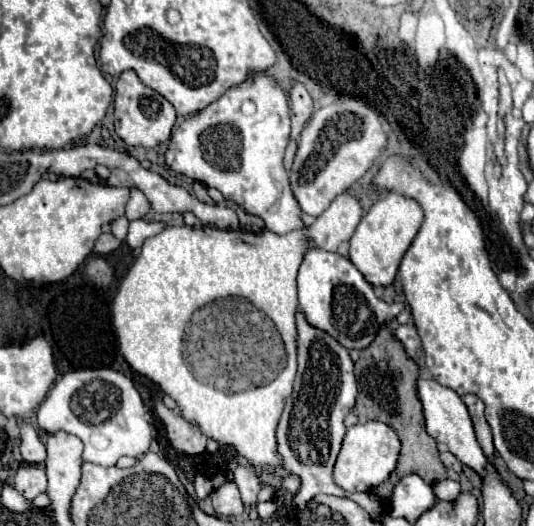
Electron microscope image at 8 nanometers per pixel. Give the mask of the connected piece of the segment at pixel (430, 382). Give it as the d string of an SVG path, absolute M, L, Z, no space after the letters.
M419 379L417 381L417 397L423 405L423 415L425 415L425 429L427 433L437 441L437 443L445 443L449 447L449 451L467 467L471 467L477 475L483 475L485 471L485 465L487 465L487 459L475 439L475 431L473 431L473 423L471 423L471 417L469 417L469 411L463 403L463 399L439 385L435 379Z

